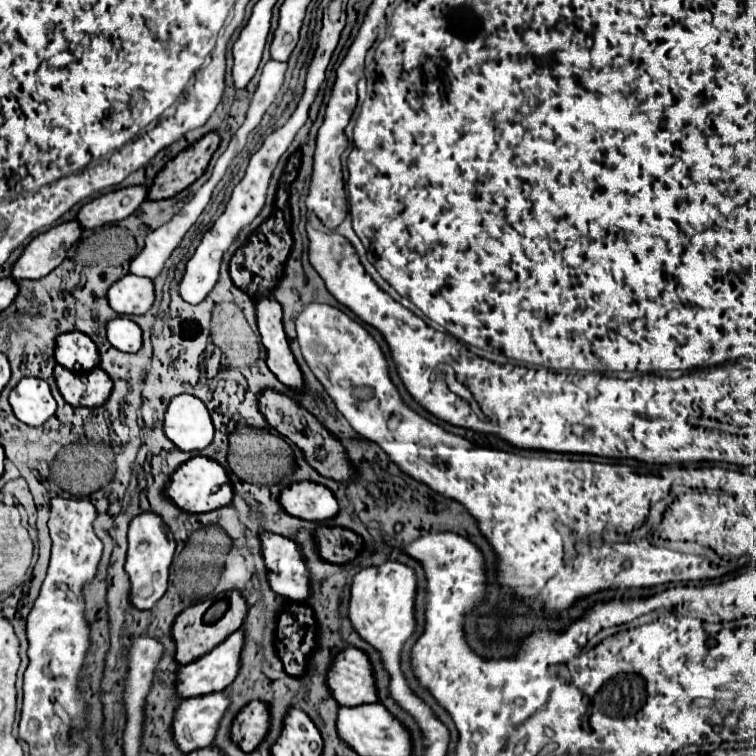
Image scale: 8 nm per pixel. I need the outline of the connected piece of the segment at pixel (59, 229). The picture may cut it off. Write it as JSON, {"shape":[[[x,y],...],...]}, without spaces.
{"shape":[[[75,220],[63,222],[39,234],[25,246],[19,260],[13,264],[11,276],[15,280],[39,280],[47,276],[65,260],[67,250],[79,240],[79,236],[81,226]]]}

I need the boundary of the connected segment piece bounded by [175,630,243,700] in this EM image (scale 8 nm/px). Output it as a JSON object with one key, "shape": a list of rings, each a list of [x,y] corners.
{"shape":[[[243,630],[231,634],[225,642],[201,656],[197,662],[179,666],[175,688],[179,698],[195,698],[225,690],[241,666],[239,656],[243,648]]]}

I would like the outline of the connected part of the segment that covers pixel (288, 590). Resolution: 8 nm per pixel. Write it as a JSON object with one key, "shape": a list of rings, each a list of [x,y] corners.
{"shape":[[[265,530],[259,532],[259,540],[271,590],[295,602],[309,600],[311,590],[307,586],[307,568],[299,546],[289,538]]]}

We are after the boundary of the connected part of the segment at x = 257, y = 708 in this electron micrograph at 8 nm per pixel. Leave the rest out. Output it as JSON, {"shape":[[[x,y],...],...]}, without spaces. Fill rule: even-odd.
{"shape":[[[249,702],[245,708],[241,708],[241,712],[235,716],[231,724],[231,740],[243,752],[253,752],[265,738],[267,728],[269,728],[267,704]]]}

